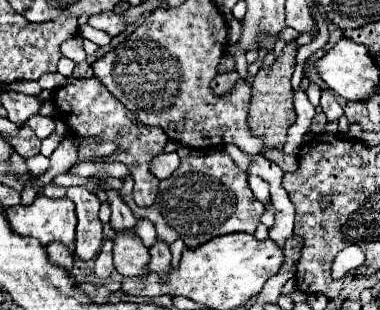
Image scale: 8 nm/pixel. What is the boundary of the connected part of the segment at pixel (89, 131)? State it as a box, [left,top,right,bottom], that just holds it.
[54,76,168,206]

